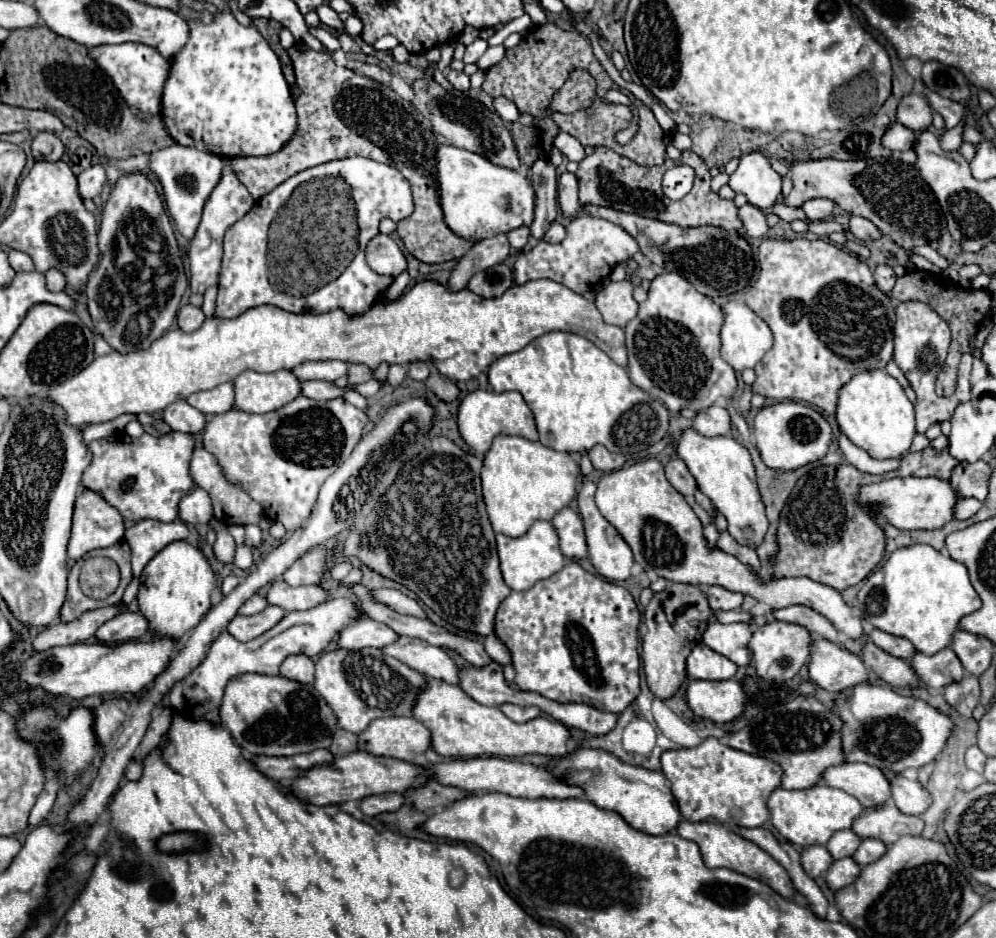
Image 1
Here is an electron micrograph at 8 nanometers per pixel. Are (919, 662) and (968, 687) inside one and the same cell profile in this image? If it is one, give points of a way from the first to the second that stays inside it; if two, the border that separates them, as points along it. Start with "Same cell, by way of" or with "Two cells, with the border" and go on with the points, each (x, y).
Two cells, with the border (942, 691), (943, 688), (946, 688), (946, 685), (954, 684), (956, 681), (961, 681), (965, 677), (965, 674)

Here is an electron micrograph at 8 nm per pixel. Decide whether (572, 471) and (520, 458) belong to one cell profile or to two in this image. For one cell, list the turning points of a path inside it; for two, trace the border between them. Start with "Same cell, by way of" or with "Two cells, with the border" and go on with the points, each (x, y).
Same cell, by way of (533, 465), (523, 461)

